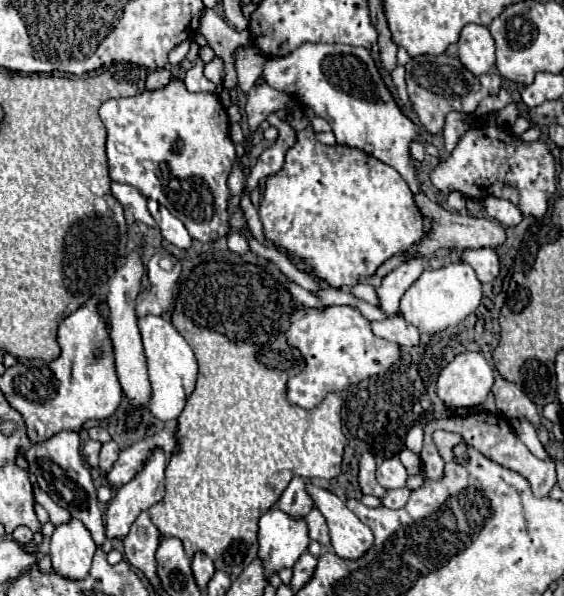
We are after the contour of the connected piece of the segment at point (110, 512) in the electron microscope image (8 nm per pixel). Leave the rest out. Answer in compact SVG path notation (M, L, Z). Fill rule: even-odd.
M155 451L147 465L123 487L119 487L117 495L109 501L109 507L105 511L105 533L109 539L125 539L127 531L131 527L131 523L137 519L137 515L145 509L149 509L151 505L159 503L159 499L163 499L163 491L165 491L165 481L163 481L163 473L167 467L167 459L163 451Z

